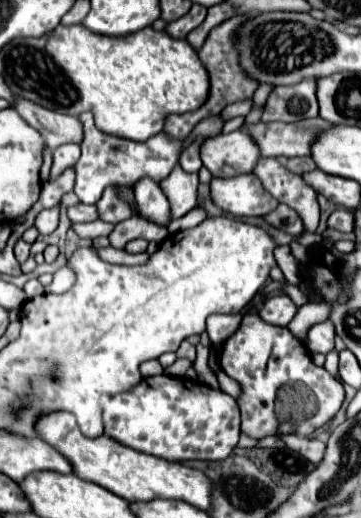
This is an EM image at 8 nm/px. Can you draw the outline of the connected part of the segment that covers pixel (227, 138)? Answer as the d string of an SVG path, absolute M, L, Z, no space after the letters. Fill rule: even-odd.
M253 109L247 117L243 127L239 131L217 135L207 139L207 143L201 145L201 159L203 165L213 173L213 177L237 177L245 173L253 173L261 159L259 145L249 135L247 127L255 125L261 119L261 109Z

